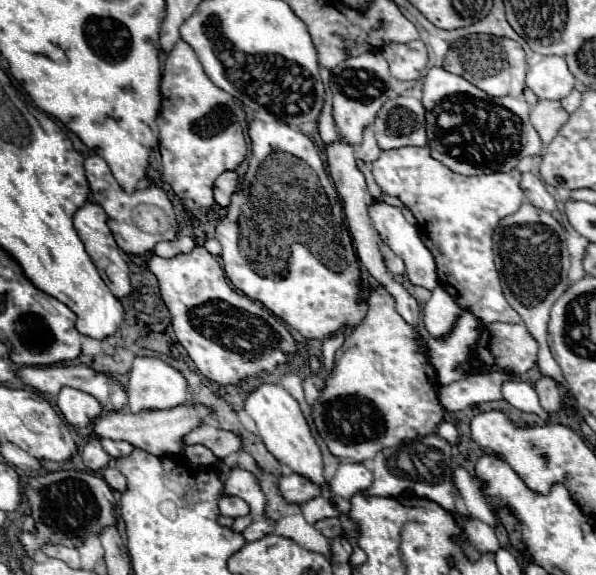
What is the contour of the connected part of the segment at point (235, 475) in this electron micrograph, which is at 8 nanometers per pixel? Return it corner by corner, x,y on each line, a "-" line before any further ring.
232,469
228,479
224,481
224,491
222,495
236,495
240,499
244,499
248,505
250,505
250,515
252,517
258,517
258,515
264,515
264,505
266,505
266,499
264,499
264,493
260,491
258,487
258,481
252,473
244,471
244,469

